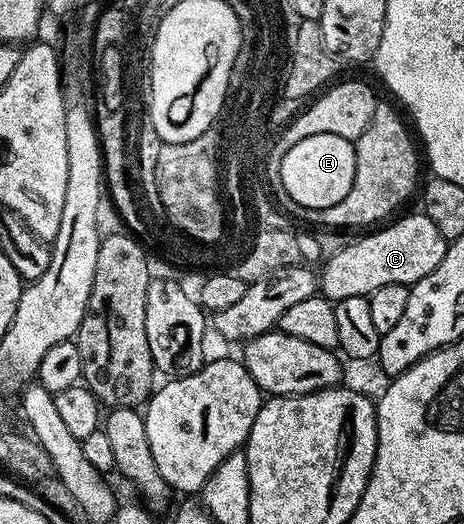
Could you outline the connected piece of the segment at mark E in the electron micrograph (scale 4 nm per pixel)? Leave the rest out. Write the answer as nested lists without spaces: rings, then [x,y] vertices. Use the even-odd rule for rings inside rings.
[[[322,134],[297,140],[281,160],[281,181],[289,196],[306,210],[333,208],[353,188],[355,175],[355,143],[350,138]]]

